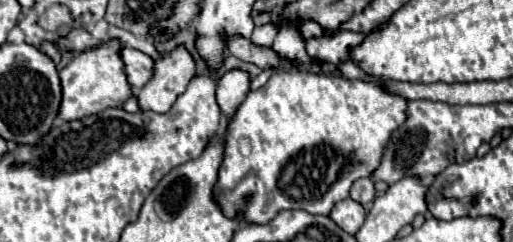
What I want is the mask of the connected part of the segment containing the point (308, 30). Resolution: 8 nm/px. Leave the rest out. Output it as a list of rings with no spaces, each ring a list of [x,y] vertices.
[[[301,21],[299,25],[299,31],[303,35],[303,39],[311,39],[311,37],[321,37],[325,33],[325,29],[321,29],[321,25],[317,25],[317,21]]]

